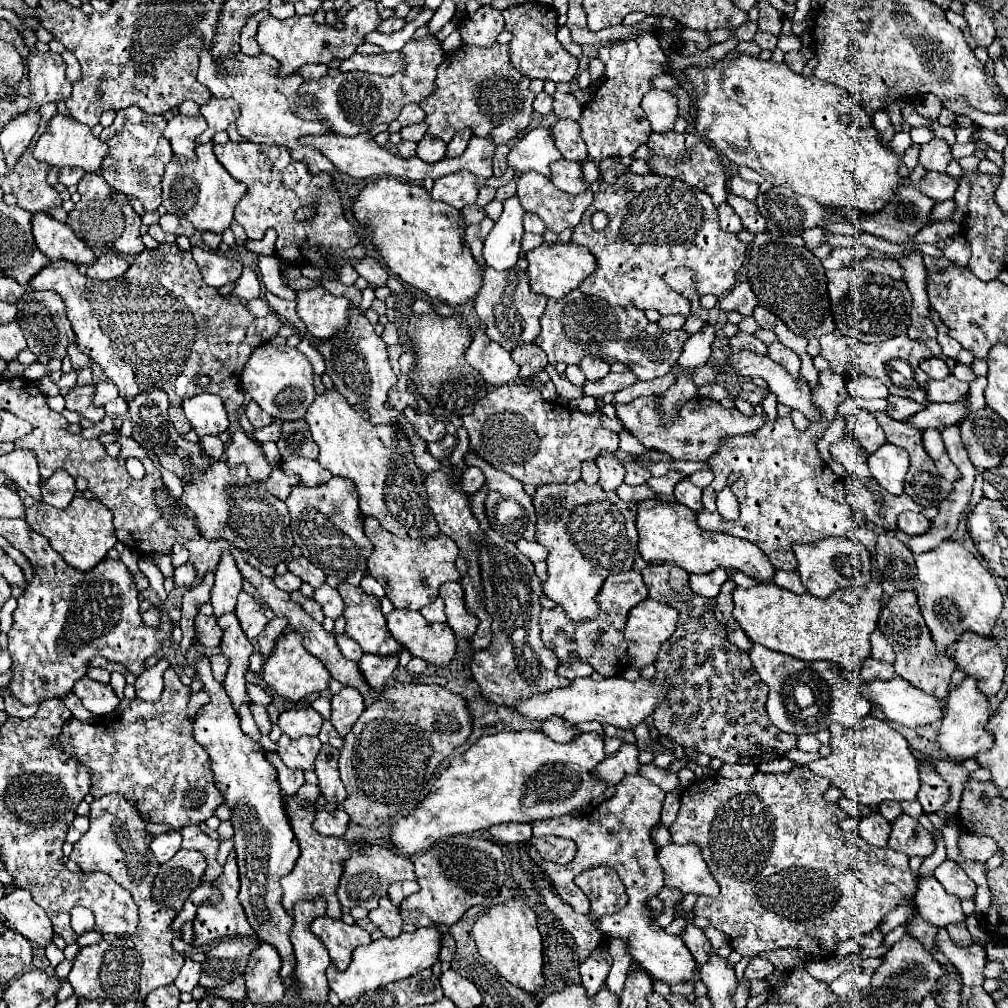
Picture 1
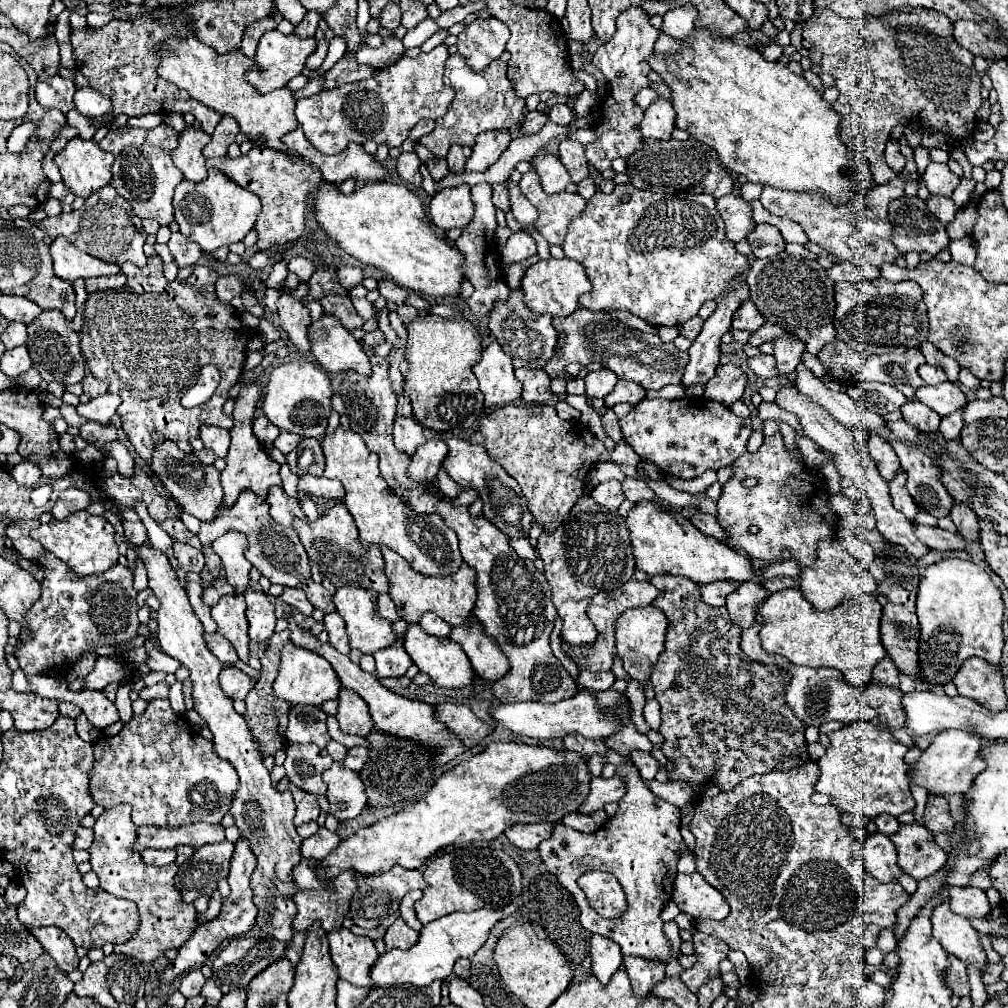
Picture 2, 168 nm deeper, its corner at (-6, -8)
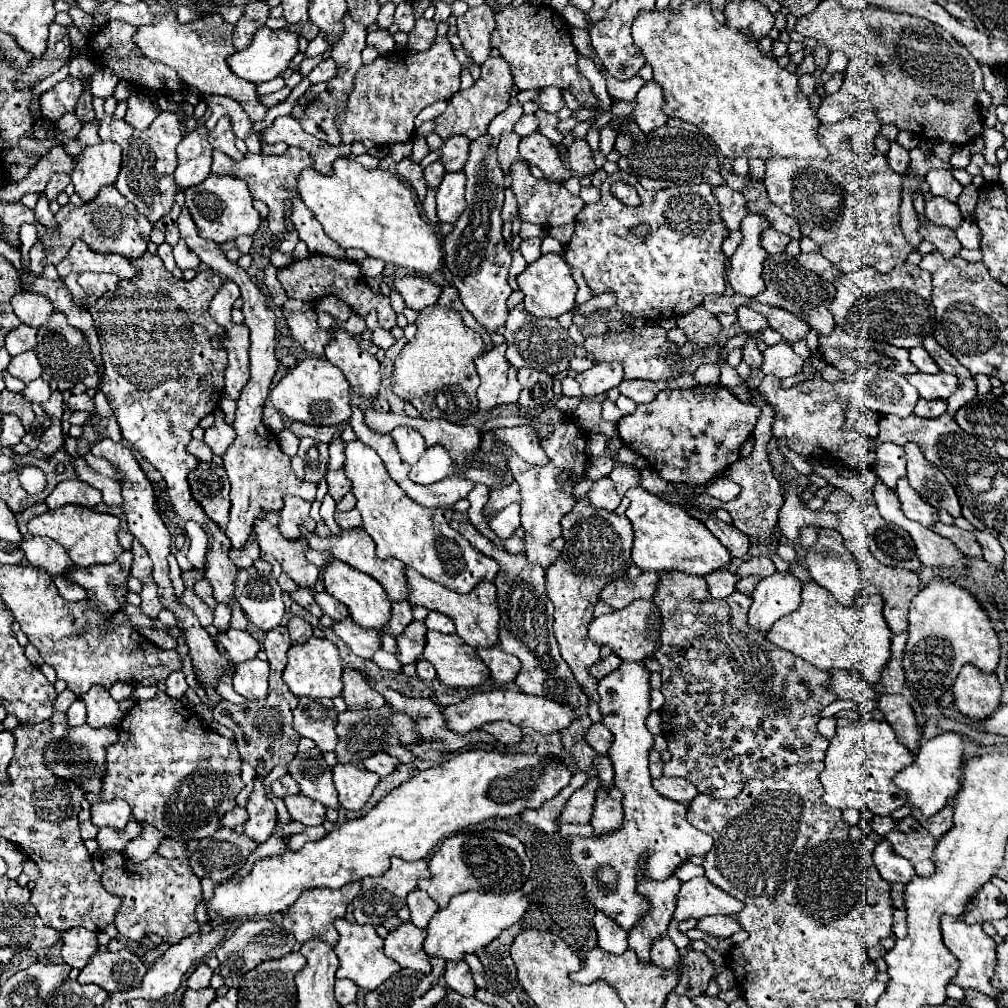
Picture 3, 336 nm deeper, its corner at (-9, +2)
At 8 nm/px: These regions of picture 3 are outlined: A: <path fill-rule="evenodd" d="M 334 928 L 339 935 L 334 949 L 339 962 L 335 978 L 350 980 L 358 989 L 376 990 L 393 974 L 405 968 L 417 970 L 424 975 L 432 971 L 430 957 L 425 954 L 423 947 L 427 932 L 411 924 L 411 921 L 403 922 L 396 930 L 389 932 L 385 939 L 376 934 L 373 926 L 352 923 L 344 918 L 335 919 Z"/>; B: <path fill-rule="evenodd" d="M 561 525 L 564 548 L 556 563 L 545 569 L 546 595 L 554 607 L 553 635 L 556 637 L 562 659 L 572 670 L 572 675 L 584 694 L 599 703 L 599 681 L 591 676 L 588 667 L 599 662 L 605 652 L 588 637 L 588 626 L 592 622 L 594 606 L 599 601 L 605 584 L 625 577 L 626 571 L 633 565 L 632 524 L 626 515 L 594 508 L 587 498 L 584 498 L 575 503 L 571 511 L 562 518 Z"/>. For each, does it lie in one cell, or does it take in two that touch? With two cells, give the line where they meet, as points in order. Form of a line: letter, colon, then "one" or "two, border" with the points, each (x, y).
A: two, border (384, 939), (383, 951), (401, 968)
B: one

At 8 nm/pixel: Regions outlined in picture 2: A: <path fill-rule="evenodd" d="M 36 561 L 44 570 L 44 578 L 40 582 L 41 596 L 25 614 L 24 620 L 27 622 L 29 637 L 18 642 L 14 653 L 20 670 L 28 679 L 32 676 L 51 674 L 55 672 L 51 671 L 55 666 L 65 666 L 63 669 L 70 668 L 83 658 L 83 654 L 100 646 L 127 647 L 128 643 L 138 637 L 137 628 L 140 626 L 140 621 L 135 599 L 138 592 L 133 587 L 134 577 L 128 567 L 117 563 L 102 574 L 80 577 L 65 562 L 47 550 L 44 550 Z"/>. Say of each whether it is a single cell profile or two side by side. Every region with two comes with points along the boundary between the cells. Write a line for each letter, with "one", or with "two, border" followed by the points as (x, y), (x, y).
A: one

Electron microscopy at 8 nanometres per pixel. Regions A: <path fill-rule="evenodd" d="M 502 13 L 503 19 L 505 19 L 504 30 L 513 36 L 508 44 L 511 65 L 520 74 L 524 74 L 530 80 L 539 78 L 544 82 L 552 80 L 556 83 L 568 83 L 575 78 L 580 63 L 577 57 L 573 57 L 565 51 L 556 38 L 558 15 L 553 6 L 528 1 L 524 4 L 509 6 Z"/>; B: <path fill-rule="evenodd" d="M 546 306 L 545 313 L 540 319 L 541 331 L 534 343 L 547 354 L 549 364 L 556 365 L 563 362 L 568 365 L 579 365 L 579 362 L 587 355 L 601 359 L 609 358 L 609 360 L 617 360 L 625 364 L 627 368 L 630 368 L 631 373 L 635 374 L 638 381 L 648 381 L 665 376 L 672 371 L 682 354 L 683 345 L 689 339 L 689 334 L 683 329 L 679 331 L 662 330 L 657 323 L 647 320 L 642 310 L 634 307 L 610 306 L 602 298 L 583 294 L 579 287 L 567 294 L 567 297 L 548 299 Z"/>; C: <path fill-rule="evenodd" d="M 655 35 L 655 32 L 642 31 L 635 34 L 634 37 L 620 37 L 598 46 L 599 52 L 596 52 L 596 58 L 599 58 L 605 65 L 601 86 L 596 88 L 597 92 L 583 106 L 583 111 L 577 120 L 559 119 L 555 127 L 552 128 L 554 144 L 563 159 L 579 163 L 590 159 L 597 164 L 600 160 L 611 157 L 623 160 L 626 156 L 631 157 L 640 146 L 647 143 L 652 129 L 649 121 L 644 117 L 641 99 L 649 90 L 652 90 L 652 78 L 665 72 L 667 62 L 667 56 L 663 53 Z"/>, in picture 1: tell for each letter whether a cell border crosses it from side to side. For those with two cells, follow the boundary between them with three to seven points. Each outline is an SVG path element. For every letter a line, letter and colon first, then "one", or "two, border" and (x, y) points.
A: one
B: one
C: two, border (576, 120), (582, 139), (589, 158)

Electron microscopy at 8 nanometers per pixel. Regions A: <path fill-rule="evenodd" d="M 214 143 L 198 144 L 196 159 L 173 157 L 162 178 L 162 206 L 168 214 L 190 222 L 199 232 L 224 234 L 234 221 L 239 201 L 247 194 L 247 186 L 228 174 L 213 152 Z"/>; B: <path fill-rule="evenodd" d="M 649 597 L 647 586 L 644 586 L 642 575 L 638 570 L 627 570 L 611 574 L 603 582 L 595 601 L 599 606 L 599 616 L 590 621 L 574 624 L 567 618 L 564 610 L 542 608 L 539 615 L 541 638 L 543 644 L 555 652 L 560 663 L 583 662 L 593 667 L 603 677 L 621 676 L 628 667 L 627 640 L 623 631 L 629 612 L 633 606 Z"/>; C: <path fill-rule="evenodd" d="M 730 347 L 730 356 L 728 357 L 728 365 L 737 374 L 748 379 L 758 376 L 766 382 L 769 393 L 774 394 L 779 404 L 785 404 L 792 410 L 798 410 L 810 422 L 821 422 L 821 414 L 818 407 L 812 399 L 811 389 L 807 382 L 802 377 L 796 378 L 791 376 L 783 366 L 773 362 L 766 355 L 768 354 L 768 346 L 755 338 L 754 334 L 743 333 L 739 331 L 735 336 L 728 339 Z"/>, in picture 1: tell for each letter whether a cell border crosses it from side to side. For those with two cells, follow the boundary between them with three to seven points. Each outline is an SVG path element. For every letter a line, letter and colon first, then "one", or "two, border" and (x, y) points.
A: one
B: one
C: two, border (730, 350), (737, 352), (748, 350), (758, 355), (765, 355)

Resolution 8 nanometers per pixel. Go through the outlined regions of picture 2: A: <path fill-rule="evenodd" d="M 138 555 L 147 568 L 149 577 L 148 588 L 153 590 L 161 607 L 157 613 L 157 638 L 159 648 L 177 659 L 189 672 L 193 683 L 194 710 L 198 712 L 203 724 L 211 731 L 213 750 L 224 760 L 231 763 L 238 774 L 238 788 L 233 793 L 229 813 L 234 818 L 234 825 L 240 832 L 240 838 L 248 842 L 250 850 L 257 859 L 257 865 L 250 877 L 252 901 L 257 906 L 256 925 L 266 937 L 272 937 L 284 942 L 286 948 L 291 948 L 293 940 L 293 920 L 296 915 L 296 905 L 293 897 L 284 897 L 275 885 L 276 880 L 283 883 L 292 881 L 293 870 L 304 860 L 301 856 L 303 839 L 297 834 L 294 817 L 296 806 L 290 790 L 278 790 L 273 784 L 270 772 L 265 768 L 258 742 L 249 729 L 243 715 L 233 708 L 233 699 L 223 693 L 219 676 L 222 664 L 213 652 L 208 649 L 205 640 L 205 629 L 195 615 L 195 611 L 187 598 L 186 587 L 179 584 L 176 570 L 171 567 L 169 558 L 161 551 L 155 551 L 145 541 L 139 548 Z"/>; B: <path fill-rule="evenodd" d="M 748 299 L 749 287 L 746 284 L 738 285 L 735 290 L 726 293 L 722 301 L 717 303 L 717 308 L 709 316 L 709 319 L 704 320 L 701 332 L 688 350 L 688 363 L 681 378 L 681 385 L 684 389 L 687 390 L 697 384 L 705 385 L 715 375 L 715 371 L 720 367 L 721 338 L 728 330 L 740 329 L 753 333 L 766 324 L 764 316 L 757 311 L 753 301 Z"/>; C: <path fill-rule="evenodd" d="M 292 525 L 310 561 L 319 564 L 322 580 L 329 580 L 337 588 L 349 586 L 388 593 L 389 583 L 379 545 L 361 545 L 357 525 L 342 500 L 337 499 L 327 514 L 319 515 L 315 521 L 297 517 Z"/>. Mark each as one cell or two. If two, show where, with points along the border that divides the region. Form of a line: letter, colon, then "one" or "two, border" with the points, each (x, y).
A: one
B: two, border (747, 300), (743, 301), (732, 313), (732, 328)
C: one

